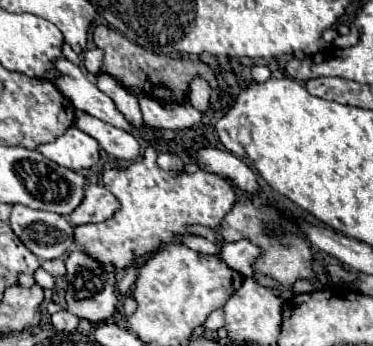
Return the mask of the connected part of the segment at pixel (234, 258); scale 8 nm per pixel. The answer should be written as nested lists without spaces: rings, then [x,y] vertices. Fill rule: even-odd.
[[[243,238],[237,242],[223,242],[221,244],[221,256],[223,260],[235,268],[237,272],[241,272],[244,277],[252,277],[255,274],[253,264],[261,254],[261,248],[257,244],[253,244],[251,240]]]

